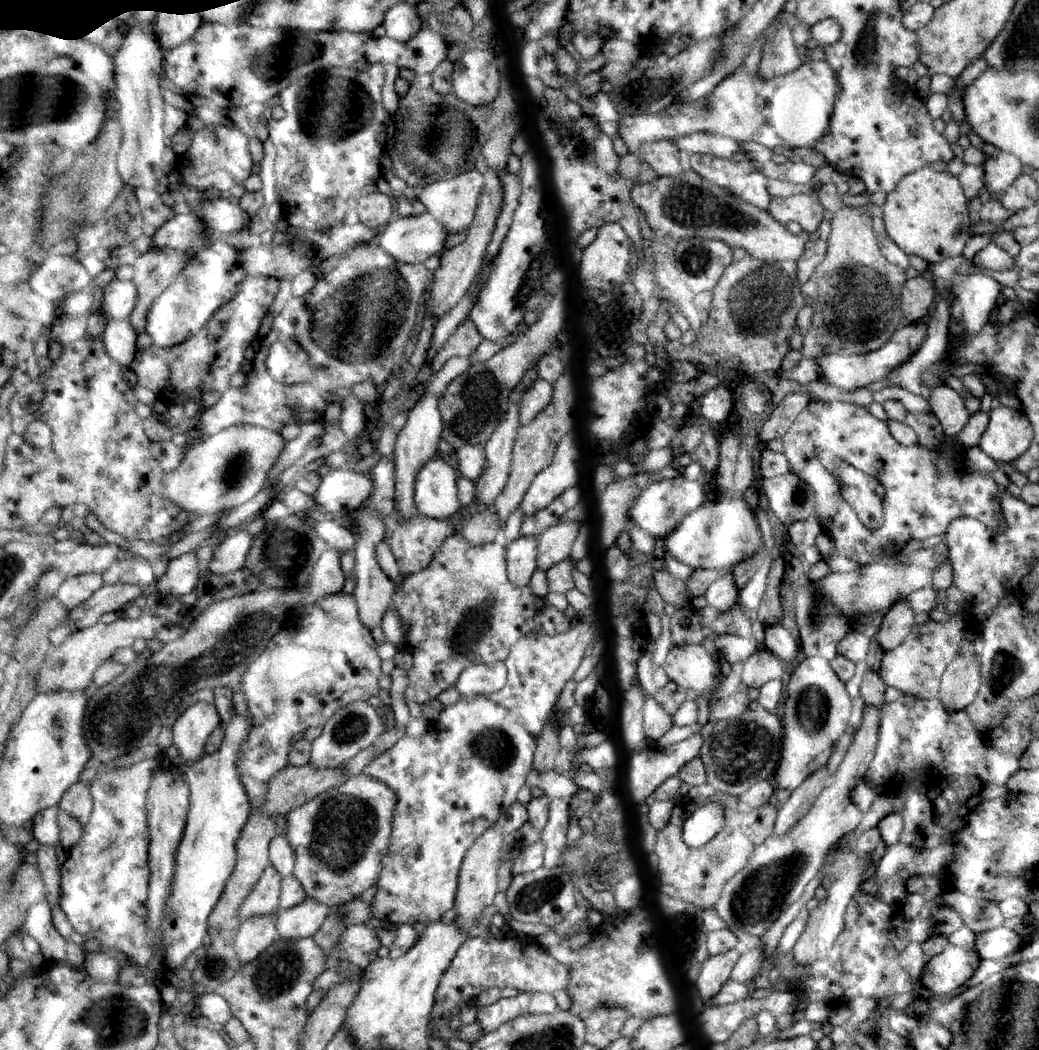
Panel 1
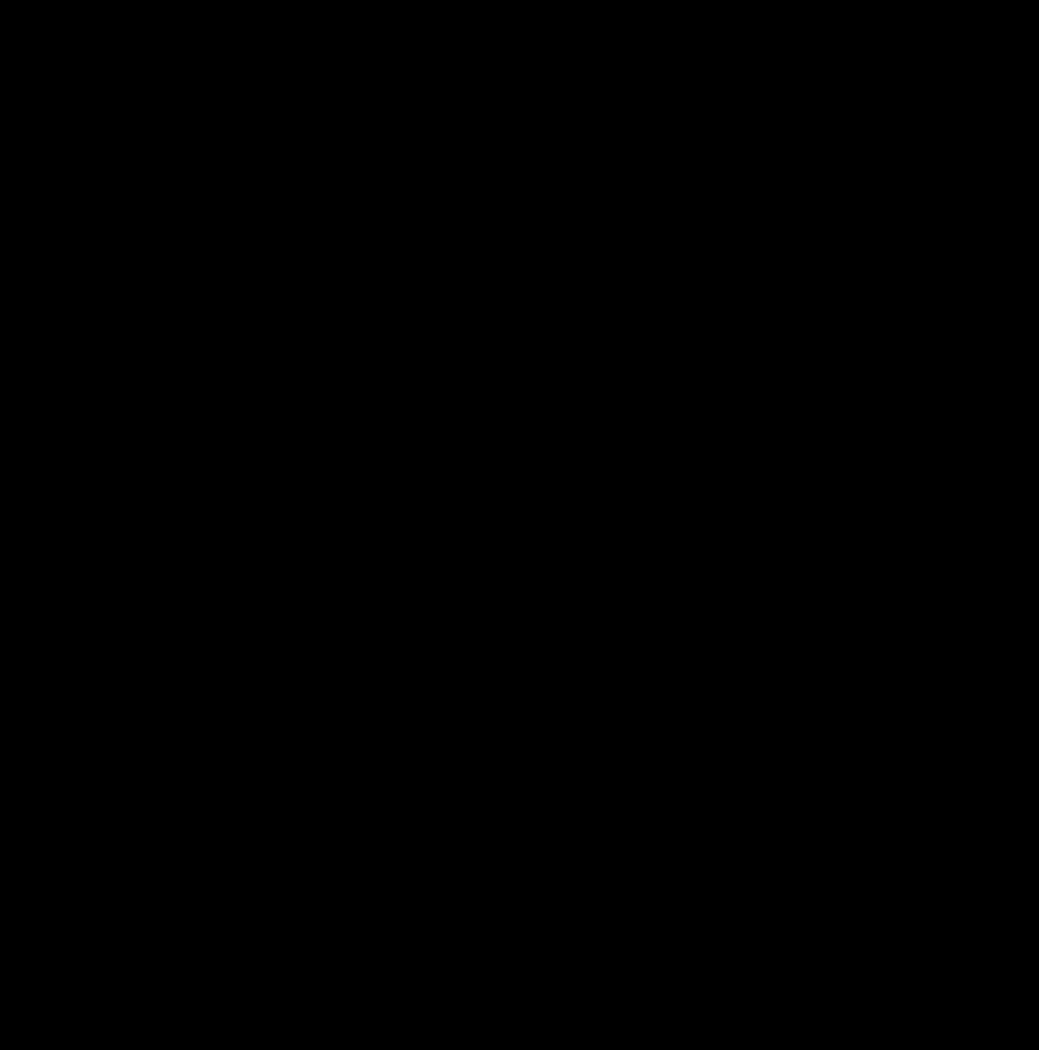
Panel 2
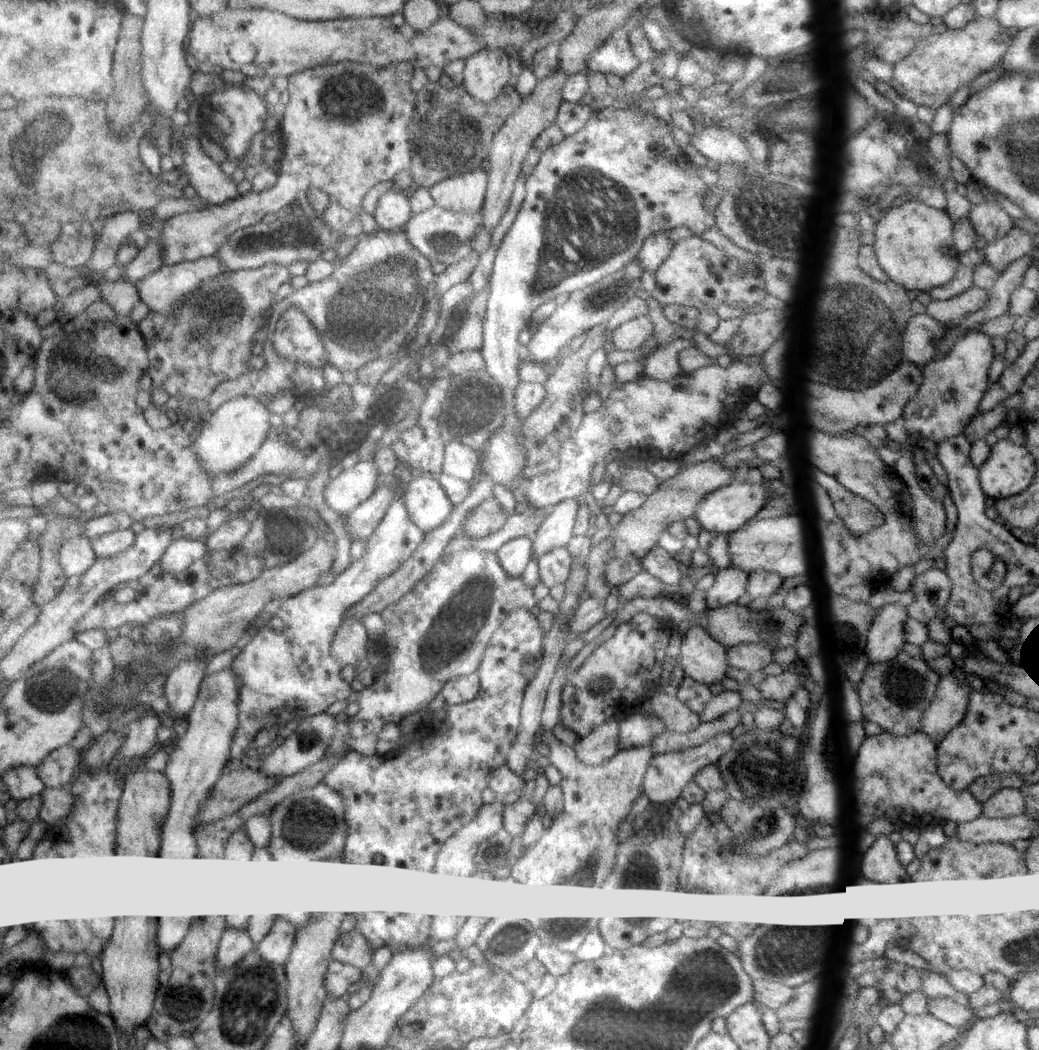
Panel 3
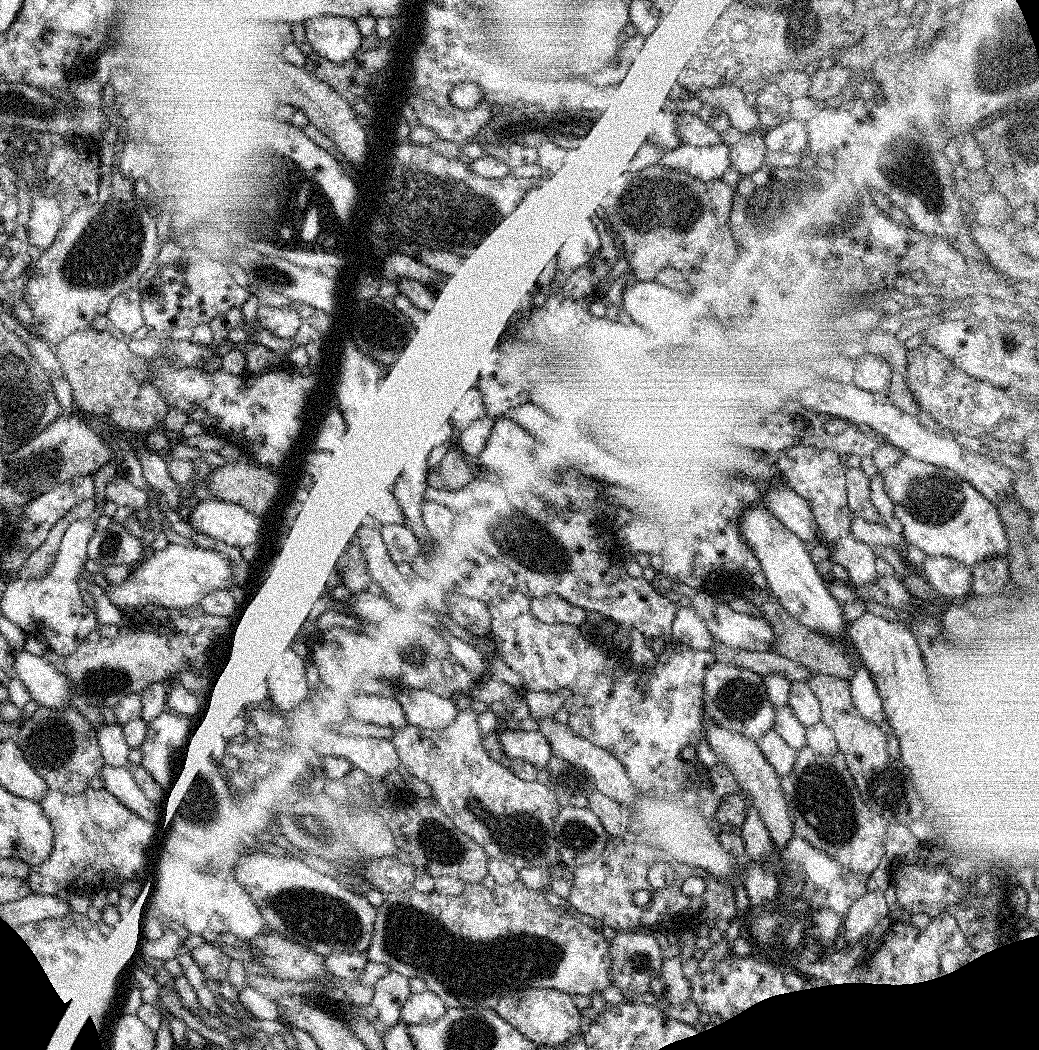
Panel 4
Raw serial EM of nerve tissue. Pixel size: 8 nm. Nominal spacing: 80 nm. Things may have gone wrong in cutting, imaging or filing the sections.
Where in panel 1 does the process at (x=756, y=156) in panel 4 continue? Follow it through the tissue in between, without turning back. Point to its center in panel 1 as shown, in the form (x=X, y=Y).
(x=119, y=339)

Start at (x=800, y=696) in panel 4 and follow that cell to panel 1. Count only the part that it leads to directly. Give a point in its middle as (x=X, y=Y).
(x=264, y=898)

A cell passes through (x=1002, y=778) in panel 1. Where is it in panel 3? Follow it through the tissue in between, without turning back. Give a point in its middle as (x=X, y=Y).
(x=893, y=778)

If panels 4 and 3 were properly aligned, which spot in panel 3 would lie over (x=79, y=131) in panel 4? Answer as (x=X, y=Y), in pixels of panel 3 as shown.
(x=769, y=97)

